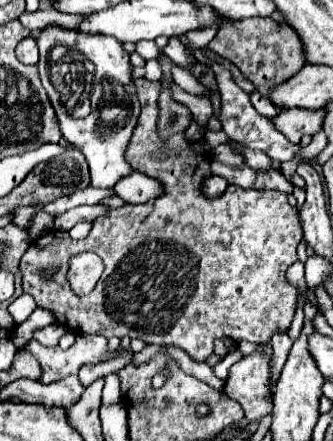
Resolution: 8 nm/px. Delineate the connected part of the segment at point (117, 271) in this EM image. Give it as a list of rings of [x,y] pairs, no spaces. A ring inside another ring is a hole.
[[[140,78],[136,80],[136,88],[142,114],[126,150],[126,160],[134,170],[156,178],[164,192],[146,204],[110,208],[106,216],[94,220],[94,228],[84,240],[72,240],[68,232],[52,232],[50,238],[54,240],[50,244],[48,236],[46,240],[40,238],[38,242],[32,242],[20,262],[23,292],[30,294],[38,307],[51,311],[56,322],[82,334],[97,334],[104,338],[128,336],[140,338],[152,346],[174,346],[184,350],[196,362],[206,362],[212,356],[216,340],[230,338],[236,344],[242,340],[268,344],[274,332],[288,332],[298,308],[298,290],[290,286],[284,276],[286,268],[298,260],[296,246],[302,240],[302,226],[296,208],[292,208],[286,194],[278,190],[244,190],[240,186],[228,186],[222,196],[208,198],[202,184],[210,176],[212,156],[192,150],[192,142],[188,142],[184,132],[168,138],[158,134],[160,82]],[[158,152],[170,152],[170,156],[156,160]],[[78,252],[94,252],[104,262],[104,274],[100,276],[98,286],[86,296],[76,296],[66,278],[69,260]],[[48,268],[57,271],[50,282],[44,282],[42,270]]]

